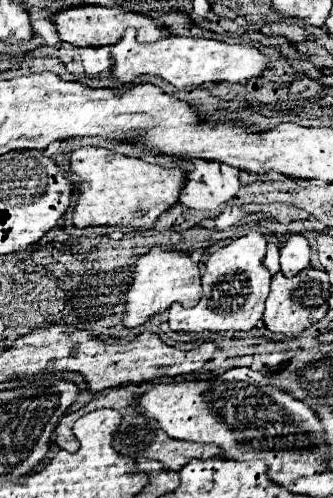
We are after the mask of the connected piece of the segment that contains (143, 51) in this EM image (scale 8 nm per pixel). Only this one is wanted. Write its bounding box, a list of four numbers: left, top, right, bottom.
[111,29,269,89]

